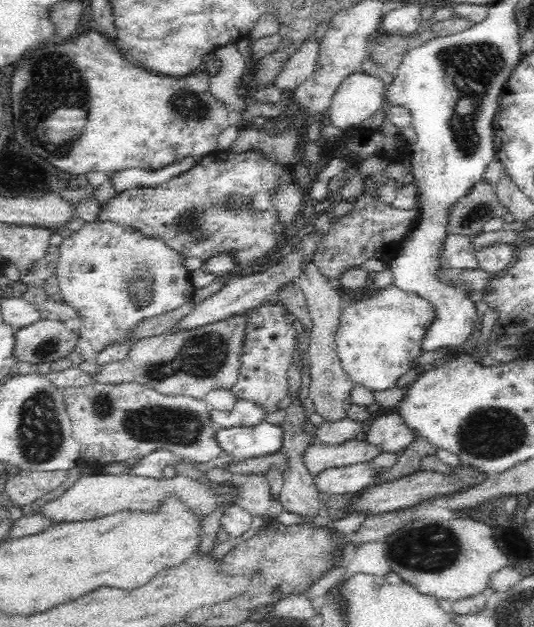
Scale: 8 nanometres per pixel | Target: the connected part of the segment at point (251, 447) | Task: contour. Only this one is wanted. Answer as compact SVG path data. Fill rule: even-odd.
M261 421L248 428L220 428L217 430L217 439L224 452L236 459L246 460L278 452L283 444L283 430L278 425Z

